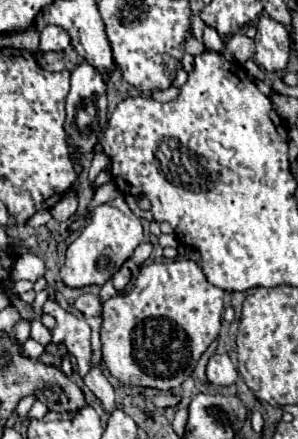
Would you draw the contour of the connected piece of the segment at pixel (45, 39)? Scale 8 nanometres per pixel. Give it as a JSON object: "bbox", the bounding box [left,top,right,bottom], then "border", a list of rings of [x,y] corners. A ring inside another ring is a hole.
{"bbox":[36,26,70,58],"border":[[[46,26],[40,34],[40,48],[36,52],[36,58],[40,58],[42,52],[62,52],[70,46],[70,36],[60,26]]]}

